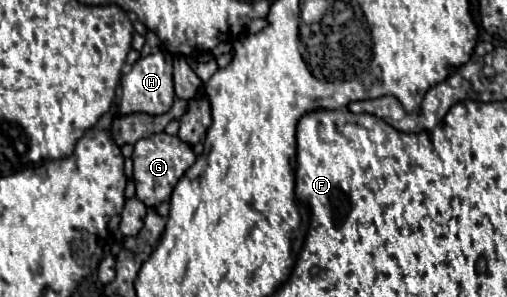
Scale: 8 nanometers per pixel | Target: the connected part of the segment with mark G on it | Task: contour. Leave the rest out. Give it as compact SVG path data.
M167 132L153 134L149 138L143 138L135 144L133 152L133 178L137 188L137 198L147 206L153 208L165 200L171 198L173 186L179 182L181 174L195 162L195 154L189 144L181 142L179 136L169 136Z

